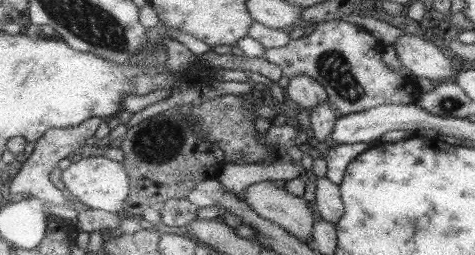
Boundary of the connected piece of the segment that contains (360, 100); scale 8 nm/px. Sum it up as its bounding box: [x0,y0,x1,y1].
[263,20,416,118]

